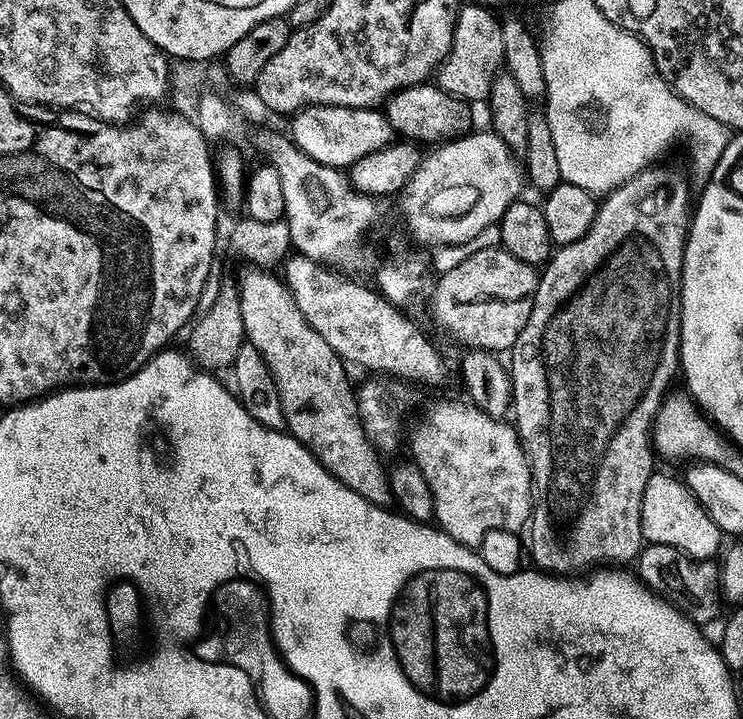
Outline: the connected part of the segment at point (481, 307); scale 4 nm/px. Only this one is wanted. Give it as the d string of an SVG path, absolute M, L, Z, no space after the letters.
M503 246L480 248L434 280L436 320L453 332L469 349L493 354L507 353L530 318L538 272L510 254Z

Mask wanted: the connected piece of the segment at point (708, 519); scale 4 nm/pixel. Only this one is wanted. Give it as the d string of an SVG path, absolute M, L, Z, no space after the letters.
M660 470L653 471L650 482L642 494L640 507L640 534L647 543L674 546L693 561L708 560L720 548L722 533L712 521L712 515L698 502L683 479L667 476Z

